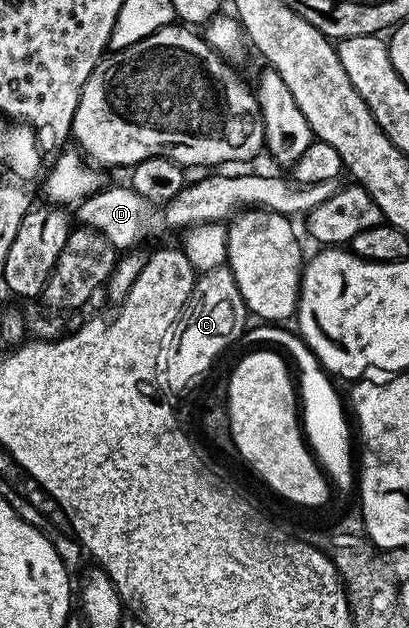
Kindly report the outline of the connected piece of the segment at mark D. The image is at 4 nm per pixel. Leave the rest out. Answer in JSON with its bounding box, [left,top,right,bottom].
[76,173,340,251]

